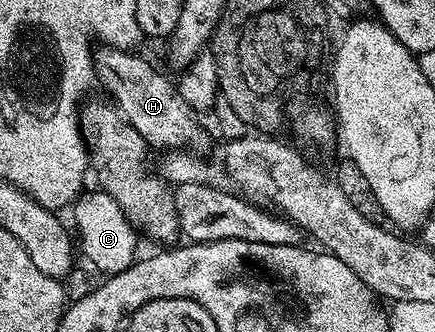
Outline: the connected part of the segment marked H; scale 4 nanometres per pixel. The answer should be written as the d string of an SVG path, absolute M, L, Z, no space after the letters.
M99 46L93 54L99 86L102 85L111 94L108 95L126 122L144 135L147 146L156 145L161 151L182 151L201 135L199 114L178 93L177 84L148 60L134 54L134 51L114 46Z

